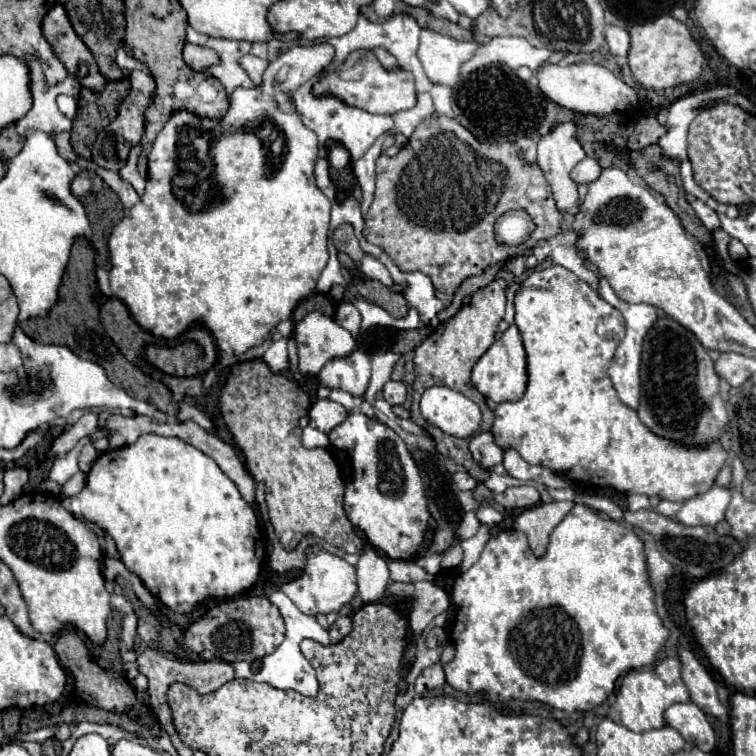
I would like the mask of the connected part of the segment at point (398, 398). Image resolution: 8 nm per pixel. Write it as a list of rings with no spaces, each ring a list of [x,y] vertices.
[[[388,380],[384,384],[384,400],[388,404],[402,404],[404,398],[406,398],[406,384],[404,382],[394,382],[394,380]]]

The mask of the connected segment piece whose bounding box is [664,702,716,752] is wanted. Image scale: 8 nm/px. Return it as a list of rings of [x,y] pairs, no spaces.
[[[694,702],[674,704],[666,708],[664,720],[672,728],[676,728],[684,736],[684,740],[688,740],[690,744],[696,744],[700,750],[704,752],[714,750],[714,742],[716,742],[714,730],[708,724],[704,712]]]

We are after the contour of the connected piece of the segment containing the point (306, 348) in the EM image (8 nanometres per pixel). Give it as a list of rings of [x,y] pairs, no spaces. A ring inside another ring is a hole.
[[[310,312],[294,324],[294,340],[298,342],[298,368],[302,374],[318,374],[328,360],[348,356],[356,346],[348,330],[320,312]]]

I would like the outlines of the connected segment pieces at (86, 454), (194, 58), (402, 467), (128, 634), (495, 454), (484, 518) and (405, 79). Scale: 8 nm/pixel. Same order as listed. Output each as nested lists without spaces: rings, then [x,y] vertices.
[[[86,444],[86,446],[82,448],[80,456],[78,456],[78,466],[80,466],[80,470],[82,470],[84,474],[88,474],[90,468],[94,466],[94,462],[98,460],[98,456],[100,456],[100,452],[94,448],[94,444]]]
[[[190,42],[184,44],[182,56],[184,56],[184,62],[190,68],[198,70],[198,72],[204,72],[206,68],[210,68],[210,66],[214,66],[214,64],[220,62],[216,50],[208,48],[208,46],[196,46],[196,44],[190,44]]]
[[[348,414],[348,418],[328,434],[328,438],[332,446],[336,444],[336,448],[346,450],[354,464],[354,480],[344,496],[344,512],[348,520],[388,558],[410,560],[424,540],[430,512],[426,508],[420,472],[404,440],[380,420],[372,420],[364,414]]]
[[[134,612],[126,614],[126,616],[124,616],[124,622],[122,622],[122,642],[124,642],[124,646],[128,646],[128,650],[134,648],[136,626],[138,626],[138,618],[136,618],[136,614],[134,614]]]
[[[480,432],[478,436],[472,436],[470,452],[482,468],[494,468],[504,458],[504,450],[496,444],[492,432]]]
[[[482,504],[478,510],[476,510],[476,516],[482,524],[500,524],[502,522],[502,514],[496,512],[492,506],[488,504]]]
[[[356,50],[344,60],[336,70],[326,74],[312,86],[314,96],[336,96],[348,106],[362,108],[372,114],[394,114],[404,108],[412,108],[416,104],[416,90],[412,72],[404,68],[388,70],[384,68],[372,50]]]

